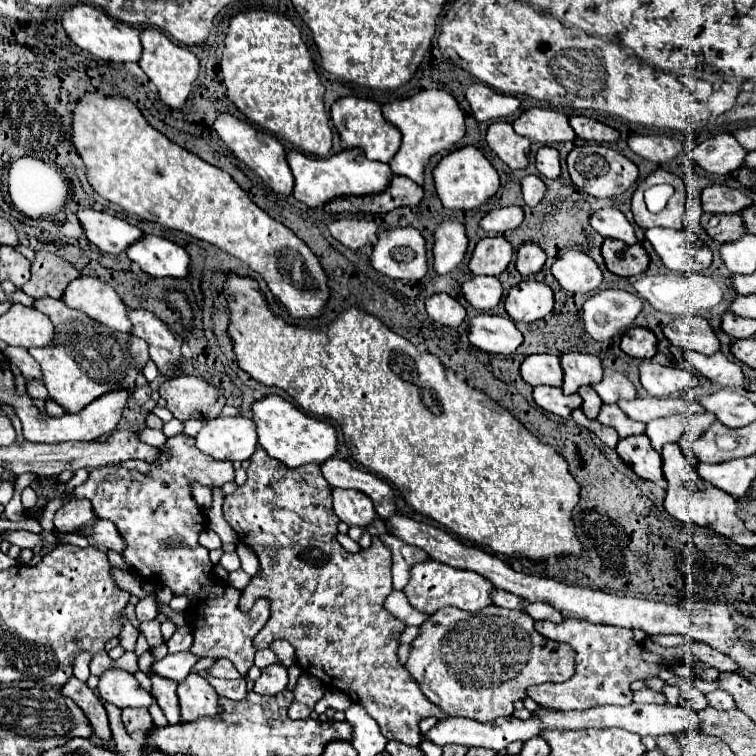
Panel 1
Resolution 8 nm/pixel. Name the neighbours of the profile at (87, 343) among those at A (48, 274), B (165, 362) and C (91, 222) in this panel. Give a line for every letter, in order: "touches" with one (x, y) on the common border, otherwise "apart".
A: touches (49, 296)
B: touches (142, 339)
C: apart

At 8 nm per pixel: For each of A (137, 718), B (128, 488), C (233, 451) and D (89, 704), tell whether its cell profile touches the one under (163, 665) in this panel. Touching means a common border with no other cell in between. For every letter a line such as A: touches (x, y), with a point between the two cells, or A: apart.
A: apart
B: touches (194, 653)
C: apart
D: apart

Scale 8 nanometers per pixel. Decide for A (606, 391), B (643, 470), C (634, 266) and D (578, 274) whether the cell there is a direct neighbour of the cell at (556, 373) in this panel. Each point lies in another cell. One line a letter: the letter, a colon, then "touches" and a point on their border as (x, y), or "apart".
A: apart
B: apart
C: apart
D: apart

